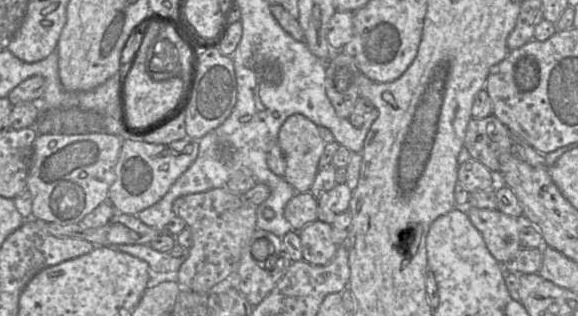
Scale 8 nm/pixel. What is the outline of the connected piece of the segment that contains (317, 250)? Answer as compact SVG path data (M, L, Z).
M316 220L298 231L302 259L312 265L327 265L338 246L332 241L331 224Z

